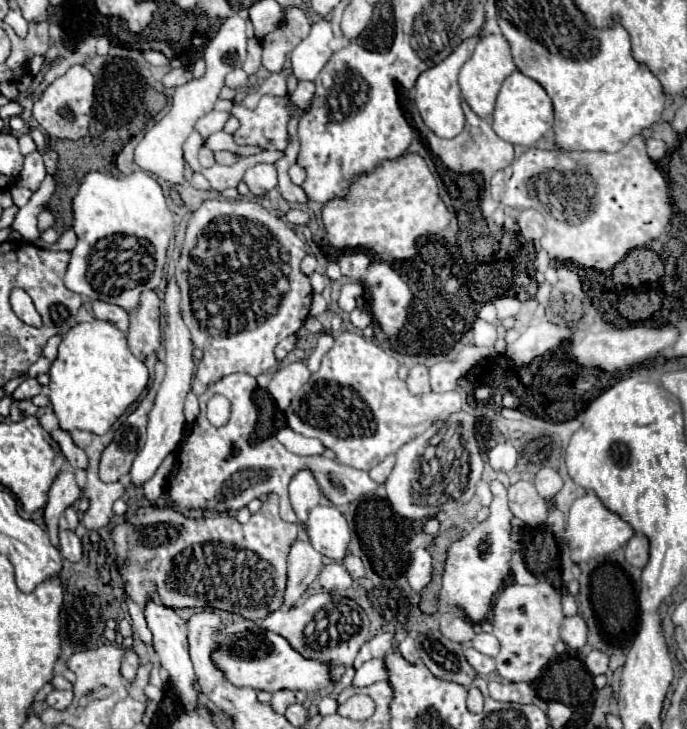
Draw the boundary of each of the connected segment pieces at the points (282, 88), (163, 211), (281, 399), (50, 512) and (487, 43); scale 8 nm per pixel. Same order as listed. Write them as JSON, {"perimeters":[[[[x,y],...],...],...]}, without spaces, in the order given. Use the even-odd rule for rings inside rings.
{"perimeters":[[[[290,67],[288,69],[282,69],[280,73],[272,73],[268,79],[264,79],[264,83],[260,85],[260,95],[278,95],[278,97],[284,97],[288,91],[286,91],[286,83],[288,83],[288,77],[290,77]]],[[[146,171],[124,177],[88,173],[72,201],[72,213],[78,243],[70,251],[64,285],[92,301],[114,303],[126,311],[136,307],[142,289],[156,289],[164,279],[166,249],[174,227],[158,181]]],[[[294,361],[276,371],[268,385],[268,391],[276,399],[278,407],[286,409],[294,395],[298,393],[298,389],[306,383],[306,379],[310,379],[310,369],[306,367],[304,361]]],[[[60,473],[50,487],[48,503],[44,507],[44,523],[48,529],[48,537],[52,545],[58,545],[58,517],[60,513],[70,507],[76,499],[80,499],[80,489],[74,481],[72,473]]],[[[500,14],[497,16],[486,15],[486,21],[479,36],[471,37],[462,43],[468,45],[470,51],[470,59],[464,63],[464,67],[458,71],[458,87],[460,87],[460,95],[462,101],[470,105],[470,109],[482,117],[482,119],[490,119],[494,113],[494,103],[496,103],[496,95],[500,91],[502,81],[516,71],[516,65],[512,61],[510,55],[510,45],[506,43],[506,39],[502,37],[502,29],[500,29]]]]}

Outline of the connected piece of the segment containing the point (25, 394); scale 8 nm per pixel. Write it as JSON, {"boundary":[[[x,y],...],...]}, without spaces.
{"boundary":[[[28,377],[28,379],[24,379],[24,383],[12,393],[12,397],[20,401],[20,399],[32,399],[32,397],[38,395],[38,393],[42,393],[42,385],[40,385],[36,379]]]}

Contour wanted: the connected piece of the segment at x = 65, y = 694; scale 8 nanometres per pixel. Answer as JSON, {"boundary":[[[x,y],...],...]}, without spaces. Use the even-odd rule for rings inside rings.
{"boundary":[[[54,689],[46,697],[46,703],[48,703],[48,707],[54,707],[58,711],[64,711],[72,703],[72,691],[58,691],[58,689]]]}

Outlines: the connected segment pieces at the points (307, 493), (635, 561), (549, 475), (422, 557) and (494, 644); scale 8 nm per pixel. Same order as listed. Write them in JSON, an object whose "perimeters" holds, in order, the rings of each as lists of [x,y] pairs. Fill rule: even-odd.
{"perimeters":[[[[310,469],[298,471],[290,481],[290,503],[302,523],[306,521],[310,509],[320,503],[320,499],[322,499],[322,491],[312,471]]],[[[636,533],[626,545],[626,561],[636,567],[644,567],[648,563],[648,557],[650,557],[650,541],[646,535]]],[[[542,467],[536,475],[534,475],[534,487],[536,491],[546,499],[554,499],[554,495],[562,489],[562,477],[558,475],[556,469],[552,467]]],[[[414,549],[412,551],[412,559],[410,559],[406,575],[408,575],[410,587],[414,591],[418,591],[418,593],[430,583],[430,577],[432,577],[432,559],[430,559],[430,553],[426,549]]],[[[476,633],[476,637],[472,639],[472,647],[484,655],[490,655],[490,657],[496,657],[500,647],[498,647],[498,639],[492,635],[492,633]]]]}

